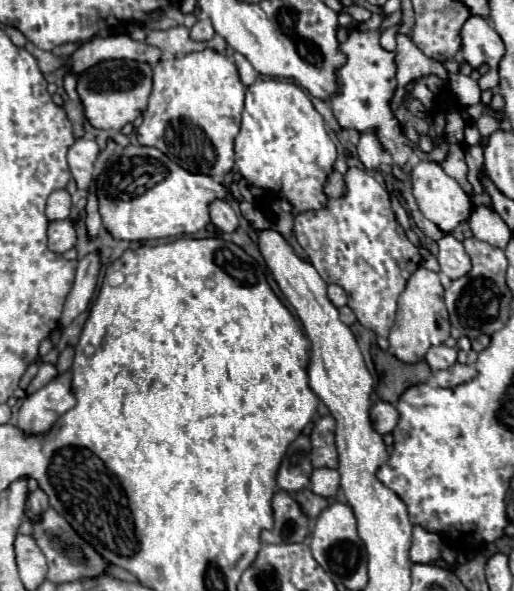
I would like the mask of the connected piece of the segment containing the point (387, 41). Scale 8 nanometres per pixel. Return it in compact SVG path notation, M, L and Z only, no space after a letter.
M400 23L382 31L380 45L382 45L384 49L388 49L388 51L394 51L394 49L396 49L396 33L398 33L399 26Z

